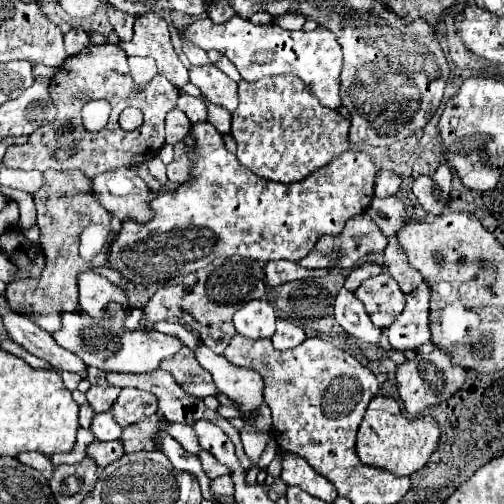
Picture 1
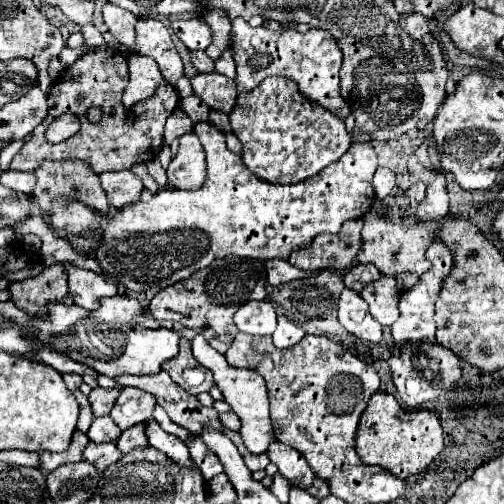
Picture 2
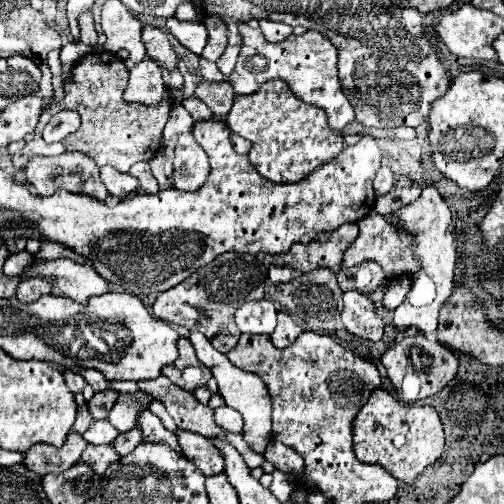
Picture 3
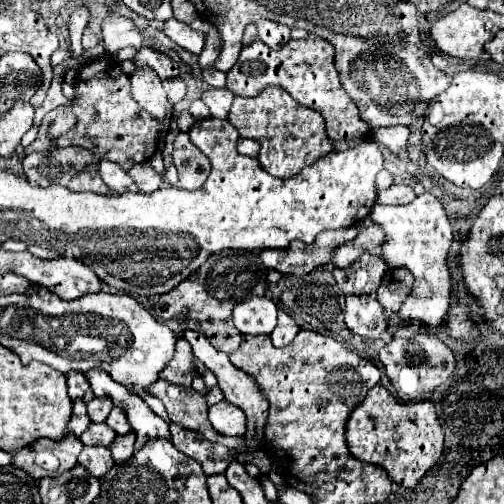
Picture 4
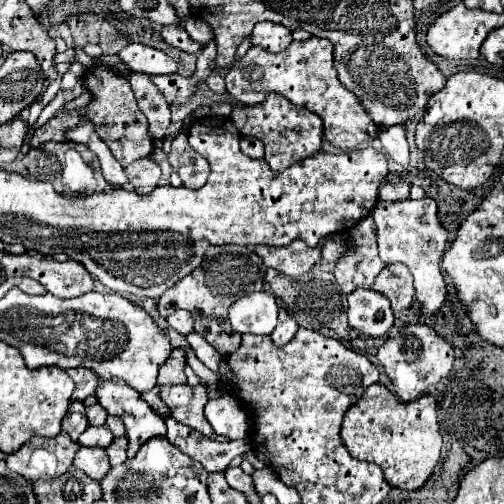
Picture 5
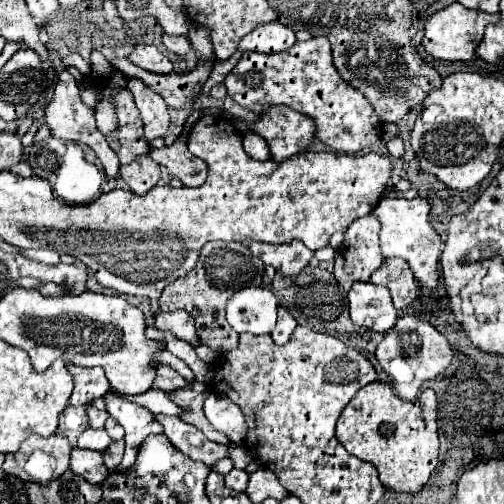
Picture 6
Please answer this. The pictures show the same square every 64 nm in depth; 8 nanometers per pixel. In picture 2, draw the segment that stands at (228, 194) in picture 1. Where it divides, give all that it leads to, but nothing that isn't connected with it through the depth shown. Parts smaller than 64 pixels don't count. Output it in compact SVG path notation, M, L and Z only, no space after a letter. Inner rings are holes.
M210 122L194 124L194 134L200 138L204 154L206 154L206 180L198 190L165 189L154 194L150 200L140 200L128 208L118 210L114 216L108 216L108 224L104 224L104 242L100 242L100 256L96 262L104 268L104 272L124 284L128 290L134 292L158 292L176 280L188 278L192 272L206 268L212 260L224 256L242 256L242 258L258 258L258 260L272 260L272 258L288 258L292 250L306 248L312 240L322 234L330 232L336 234L346 220L366 216L374 204L374 188L372 176L378 166L378 158L374 148L368 142L356 142L348 152L336 162L318 172L316 176L292 184L268 184L260 180L240 160L240 154L234 154L226 148L224 134Z

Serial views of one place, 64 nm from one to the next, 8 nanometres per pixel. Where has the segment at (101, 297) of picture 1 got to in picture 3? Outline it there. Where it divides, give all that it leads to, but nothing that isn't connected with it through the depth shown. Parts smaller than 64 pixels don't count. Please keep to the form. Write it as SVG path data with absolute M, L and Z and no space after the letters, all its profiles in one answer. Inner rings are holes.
M68 258L52 260L52 262L32 262L26 268L28 276L48 276L52 280L58 296L68 296L74 302L88 304L88 298L110 292L108 282L98 276L98 272L86 264L76 264Z

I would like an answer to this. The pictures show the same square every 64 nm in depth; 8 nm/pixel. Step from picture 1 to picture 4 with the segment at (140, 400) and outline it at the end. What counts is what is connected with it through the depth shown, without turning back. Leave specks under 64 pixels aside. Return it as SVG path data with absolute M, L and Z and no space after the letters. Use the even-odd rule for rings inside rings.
M114 406L114 408L112 408L110 416L106 418L106 424L108 424L110 428L114 428L118 434L126 434L126 432L130 430L128 418L126 418L126 414L124 414L124 410L122 410L120 406Z

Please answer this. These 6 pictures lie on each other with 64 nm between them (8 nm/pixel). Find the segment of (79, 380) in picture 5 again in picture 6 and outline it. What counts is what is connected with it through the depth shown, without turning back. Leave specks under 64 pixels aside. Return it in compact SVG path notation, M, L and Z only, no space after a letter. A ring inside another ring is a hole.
M66 364L66 366L74 378L74 392L70 396L72 406L84 406L92 398L100 398L104 396L104 392L108 392L110 384L102 368L80 368L74 364Z

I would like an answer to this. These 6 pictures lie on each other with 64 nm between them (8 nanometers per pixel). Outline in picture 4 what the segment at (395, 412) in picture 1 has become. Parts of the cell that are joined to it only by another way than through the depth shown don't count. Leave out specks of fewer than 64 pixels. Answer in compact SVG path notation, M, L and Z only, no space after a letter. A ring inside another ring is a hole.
M376 386L366 400L352 412L346 428L348 448L354 458L382 466L390 478L406 488L414 488L418 480L440 460L444 448L444 432L430 400L418 404L400 404L386 388Z

